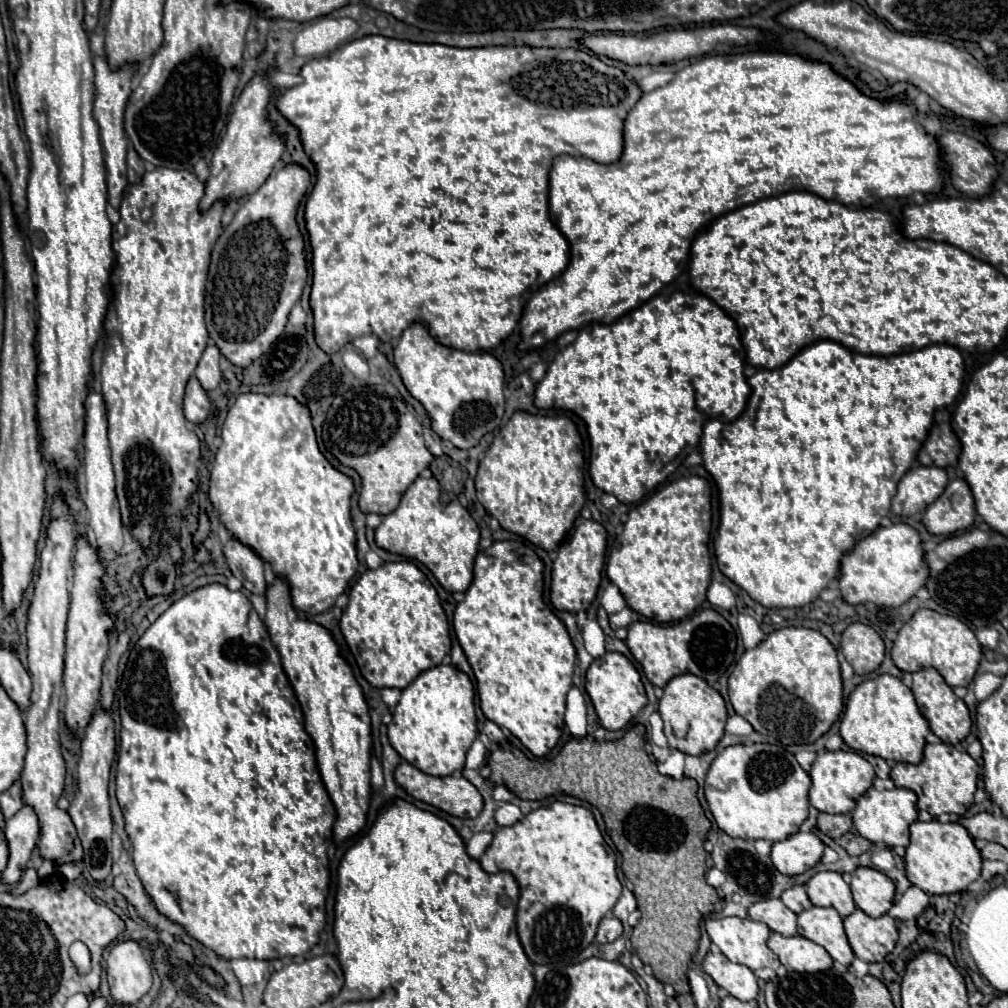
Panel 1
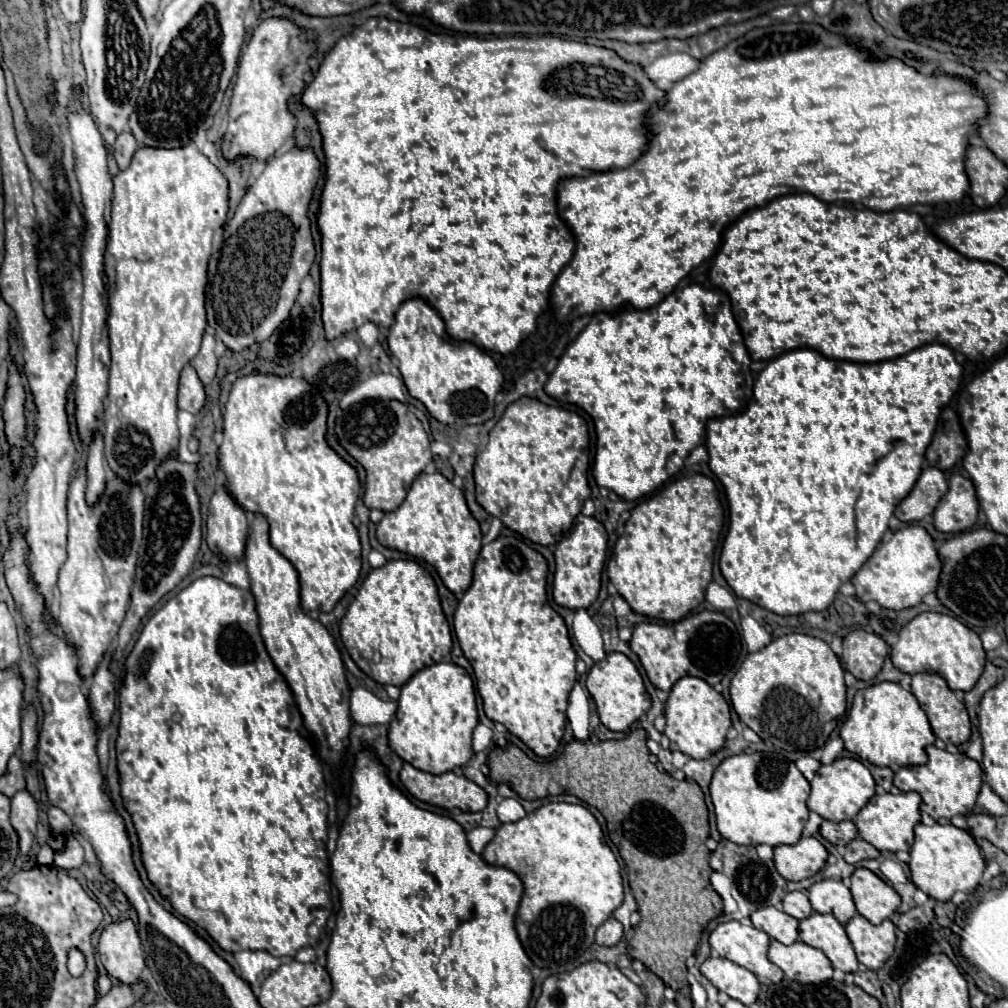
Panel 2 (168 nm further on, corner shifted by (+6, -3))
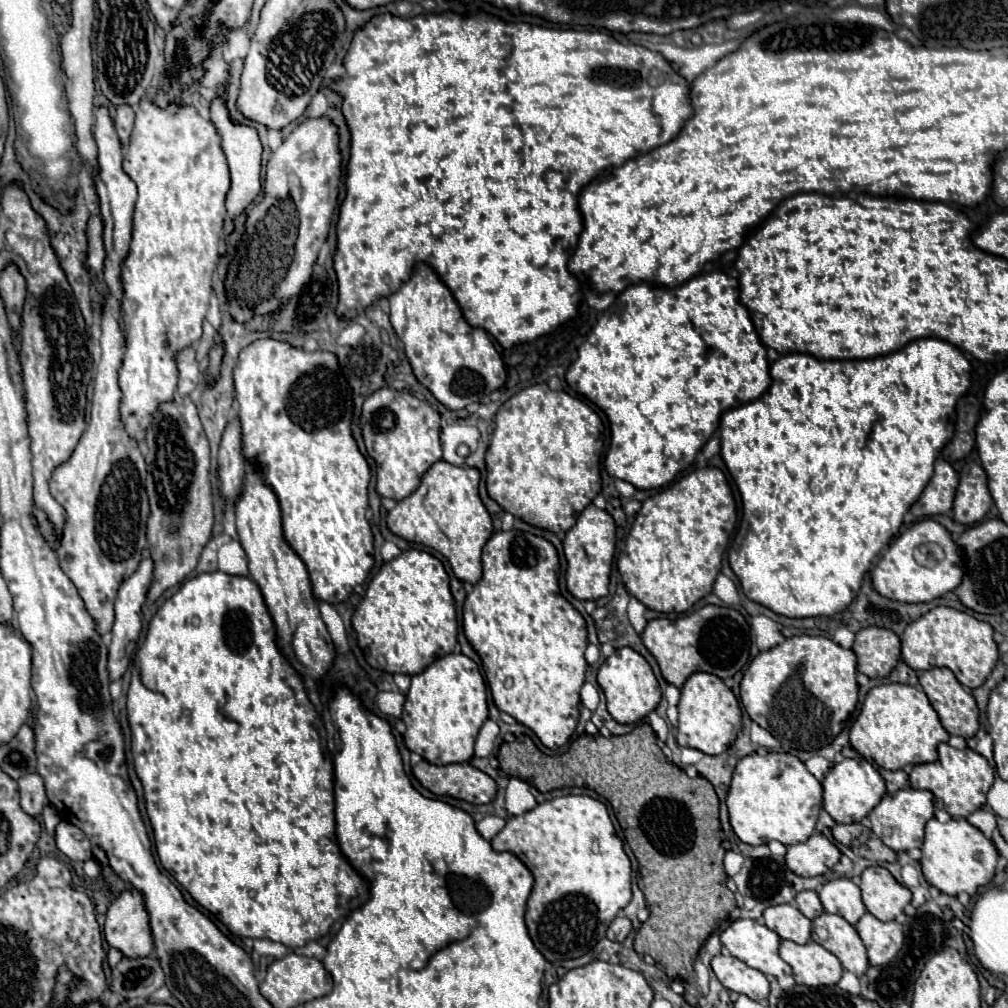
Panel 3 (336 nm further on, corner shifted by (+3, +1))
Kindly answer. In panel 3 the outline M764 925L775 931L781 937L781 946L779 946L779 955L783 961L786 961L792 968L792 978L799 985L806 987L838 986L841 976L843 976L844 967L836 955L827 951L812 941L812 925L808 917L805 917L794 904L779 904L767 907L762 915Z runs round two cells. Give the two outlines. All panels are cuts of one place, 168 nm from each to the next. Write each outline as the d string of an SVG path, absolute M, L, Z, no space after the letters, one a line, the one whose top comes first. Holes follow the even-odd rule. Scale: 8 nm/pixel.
M779 904L767 907L762 915L764 925L775 931L781 940L805 945L812 940L812 925L794 904Z
M782 940L779 955L792 968L792 978L806 987L838 986L844 967L836 955L809 941L799 945L794 941Z

